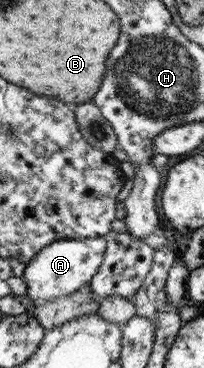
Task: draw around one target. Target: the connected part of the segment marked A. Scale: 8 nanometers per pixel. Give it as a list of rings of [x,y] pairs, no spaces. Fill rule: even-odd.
[[[90,237],[84,239],[63,239],[46,246],[26,263],[22,278],[28,284],[26,295],[21,298],[28,305],[34,300],[50,302],[54,298],[68,296],[76,290],[82,289],[86,282],[91,282],[94,275],[105,261],[106,239],[104,237]]]

